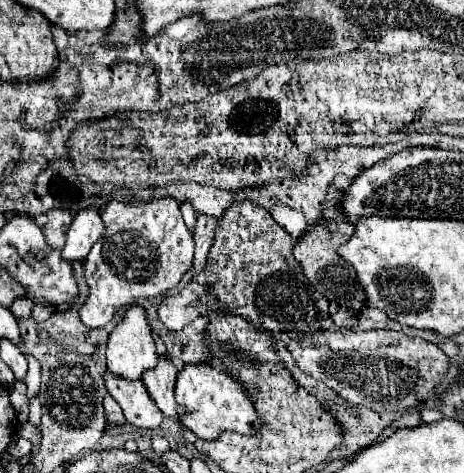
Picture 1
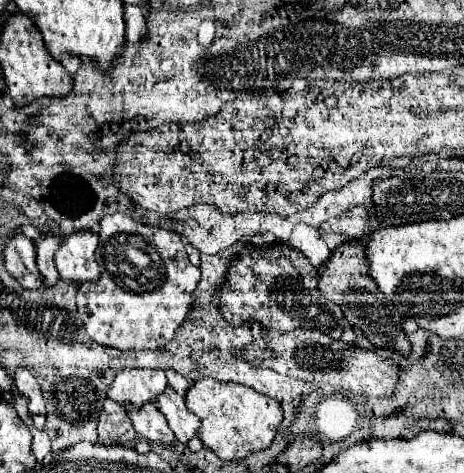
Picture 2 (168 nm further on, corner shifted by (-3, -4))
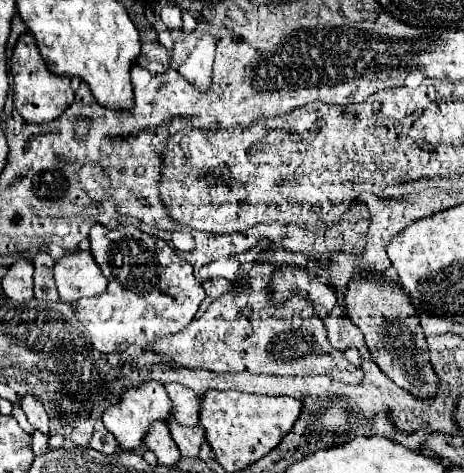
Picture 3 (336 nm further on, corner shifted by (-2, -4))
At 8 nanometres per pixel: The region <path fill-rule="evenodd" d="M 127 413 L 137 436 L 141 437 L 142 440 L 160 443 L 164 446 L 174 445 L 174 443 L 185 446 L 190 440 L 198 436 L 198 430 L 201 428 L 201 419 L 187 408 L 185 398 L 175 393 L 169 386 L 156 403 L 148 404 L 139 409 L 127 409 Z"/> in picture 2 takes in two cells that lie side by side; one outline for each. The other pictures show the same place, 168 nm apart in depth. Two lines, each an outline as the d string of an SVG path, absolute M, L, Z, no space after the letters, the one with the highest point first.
M168 386L154 404L165 416L167 425L173 431L177 443L185 446L198 436L201 419L187 408L185 398L175 393L171 387Z
M148 404L139 409L127 409L127 413L137 436L142 440L160 443L164 446L177 443L173 431L167 425L165 416L155 407L155 404Z

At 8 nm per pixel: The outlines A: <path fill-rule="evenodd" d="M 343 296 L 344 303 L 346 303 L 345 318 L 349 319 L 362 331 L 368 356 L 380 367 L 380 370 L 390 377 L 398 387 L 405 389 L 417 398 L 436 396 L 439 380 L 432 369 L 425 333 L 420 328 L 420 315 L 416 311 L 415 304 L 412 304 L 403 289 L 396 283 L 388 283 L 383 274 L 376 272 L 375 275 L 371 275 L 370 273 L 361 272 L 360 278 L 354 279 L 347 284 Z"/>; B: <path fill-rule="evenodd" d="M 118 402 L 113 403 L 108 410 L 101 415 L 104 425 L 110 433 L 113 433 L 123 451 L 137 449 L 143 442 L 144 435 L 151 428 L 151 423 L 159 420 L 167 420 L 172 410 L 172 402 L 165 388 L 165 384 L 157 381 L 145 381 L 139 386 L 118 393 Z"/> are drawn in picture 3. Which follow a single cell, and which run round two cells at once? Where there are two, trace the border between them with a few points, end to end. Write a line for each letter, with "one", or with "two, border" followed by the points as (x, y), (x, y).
A: one
B: one

